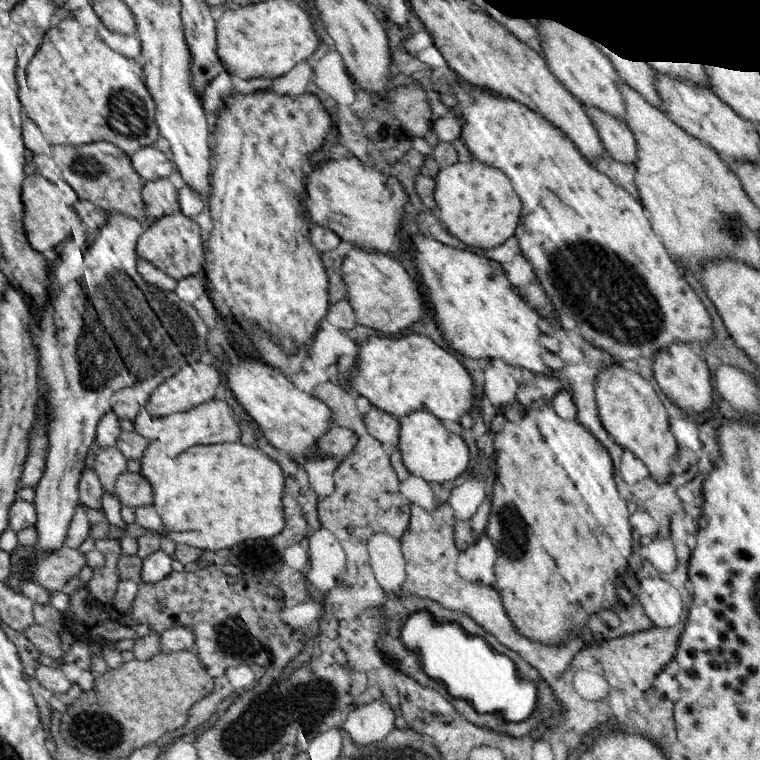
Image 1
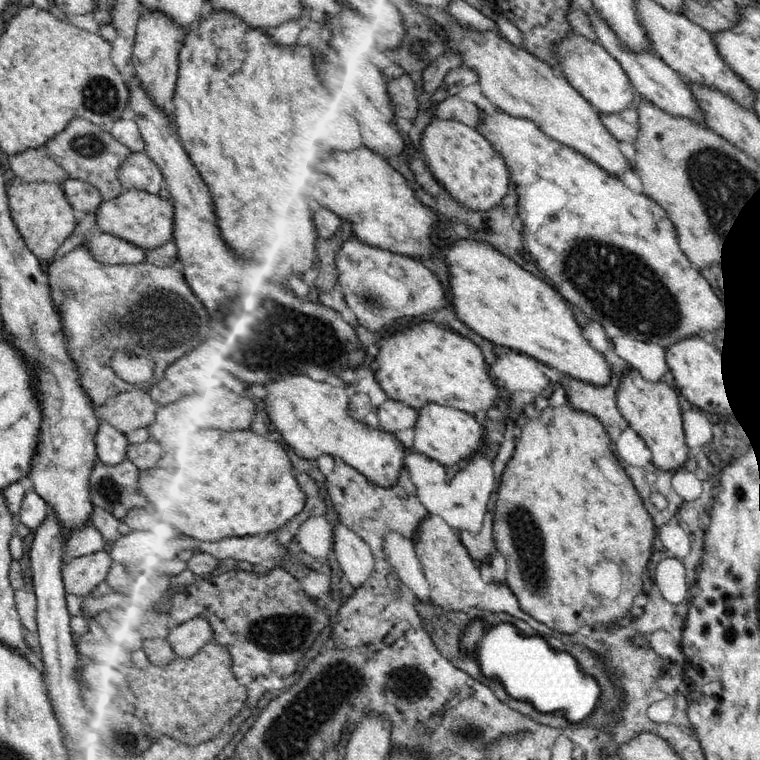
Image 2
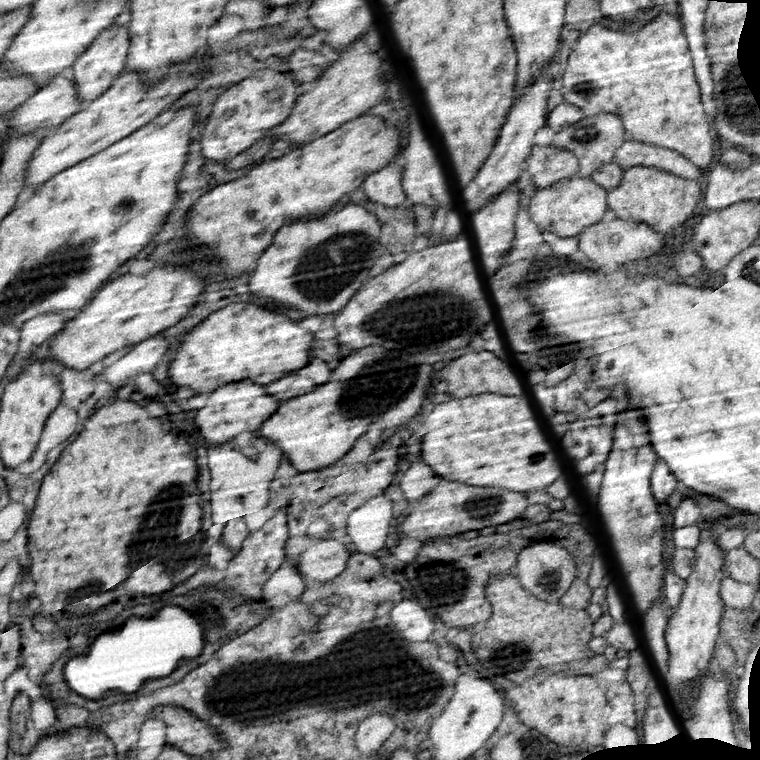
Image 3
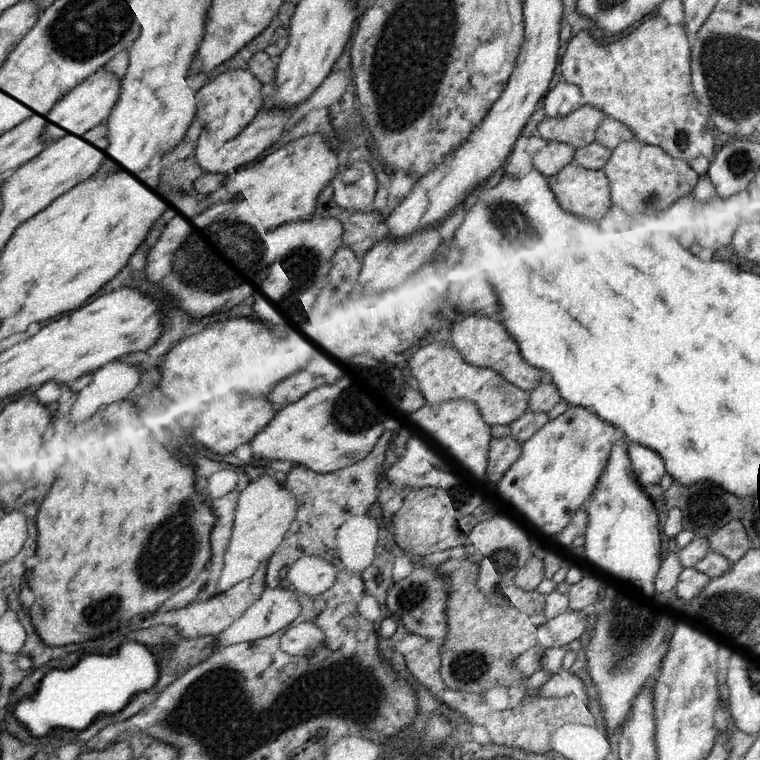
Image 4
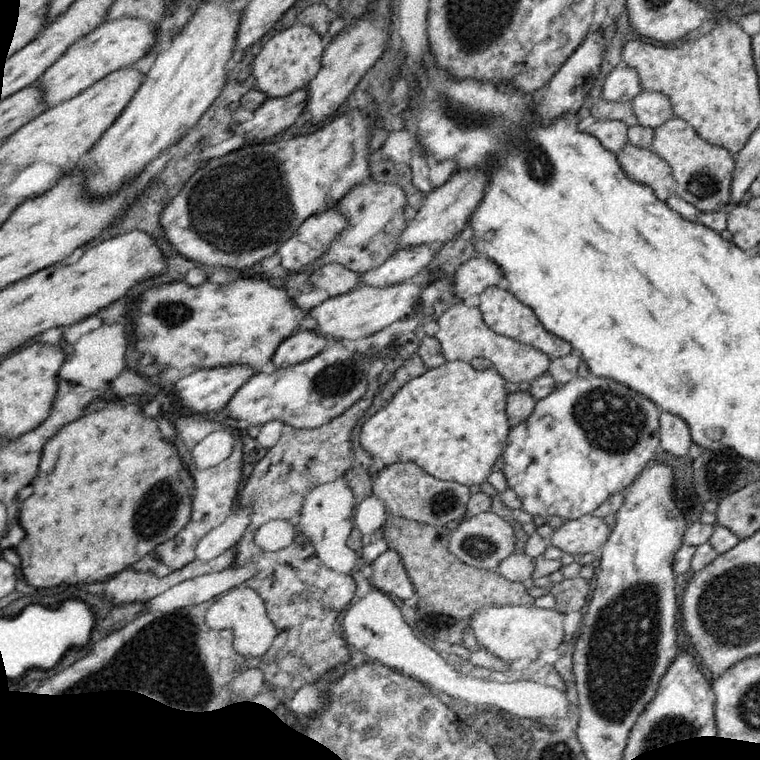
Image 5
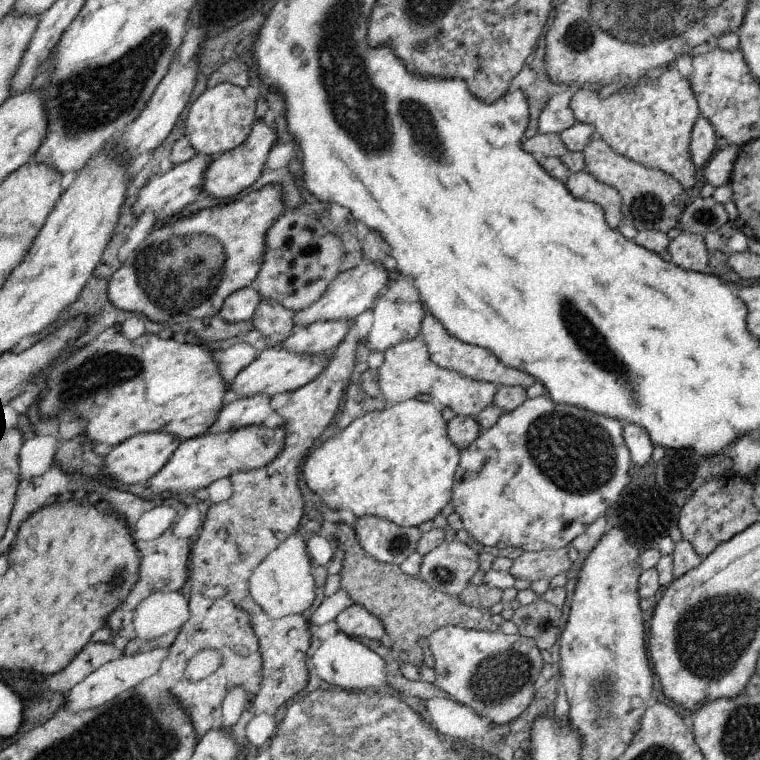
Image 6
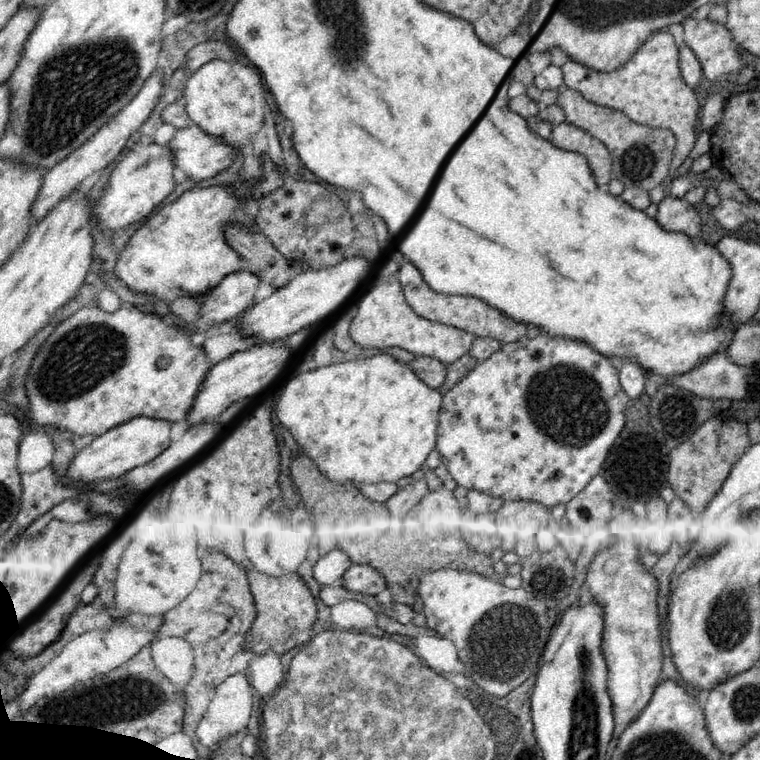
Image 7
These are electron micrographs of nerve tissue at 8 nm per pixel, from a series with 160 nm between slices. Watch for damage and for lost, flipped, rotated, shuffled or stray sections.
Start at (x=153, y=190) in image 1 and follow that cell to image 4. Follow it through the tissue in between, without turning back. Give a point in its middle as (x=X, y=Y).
(x=550, y=158)

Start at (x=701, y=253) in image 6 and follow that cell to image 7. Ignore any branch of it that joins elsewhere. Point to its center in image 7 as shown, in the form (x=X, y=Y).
(x=675, y=215)

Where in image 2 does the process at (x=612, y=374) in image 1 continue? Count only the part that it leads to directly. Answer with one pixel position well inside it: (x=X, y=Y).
(x=650, y=409)

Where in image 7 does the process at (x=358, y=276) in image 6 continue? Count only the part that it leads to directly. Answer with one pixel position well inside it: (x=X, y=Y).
(x=322, y=293)

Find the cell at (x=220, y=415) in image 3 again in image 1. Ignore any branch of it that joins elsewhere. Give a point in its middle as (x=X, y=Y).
(x=428, y=450)

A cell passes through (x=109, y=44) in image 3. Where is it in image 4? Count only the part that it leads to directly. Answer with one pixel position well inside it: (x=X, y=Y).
(x=90, y=104)

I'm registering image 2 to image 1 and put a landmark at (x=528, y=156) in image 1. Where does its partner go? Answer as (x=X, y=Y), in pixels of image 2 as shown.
(x=500, y=127)

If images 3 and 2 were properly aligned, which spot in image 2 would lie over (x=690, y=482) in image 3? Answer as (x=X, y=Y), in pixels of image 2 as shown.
(x=16, y=500)

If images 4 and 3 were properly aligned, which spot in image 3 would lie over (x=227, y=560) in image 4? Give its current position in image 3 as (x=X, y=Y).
(x=227, y=550)

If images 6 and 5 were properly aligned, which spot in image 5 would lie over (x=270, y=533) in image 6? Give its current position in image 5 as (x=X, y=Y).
(x=293, y=485)

